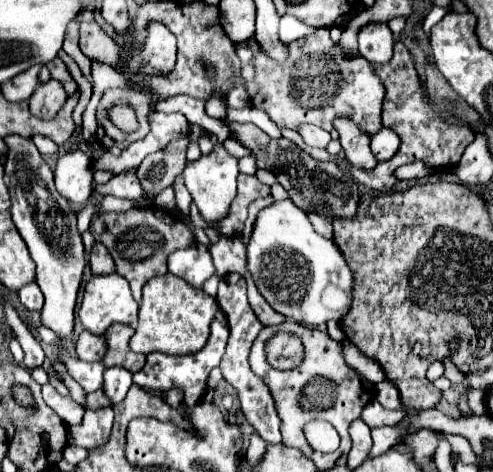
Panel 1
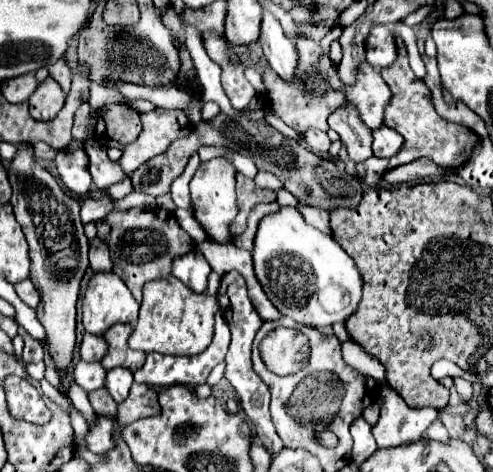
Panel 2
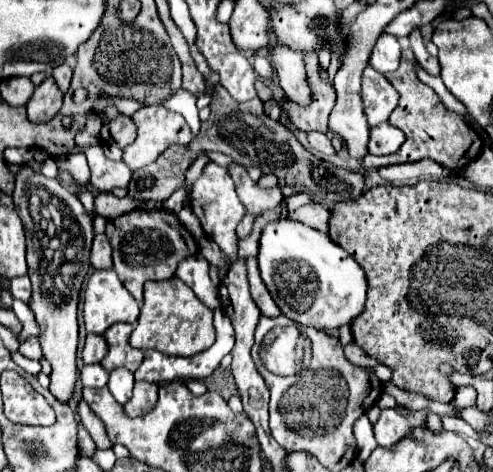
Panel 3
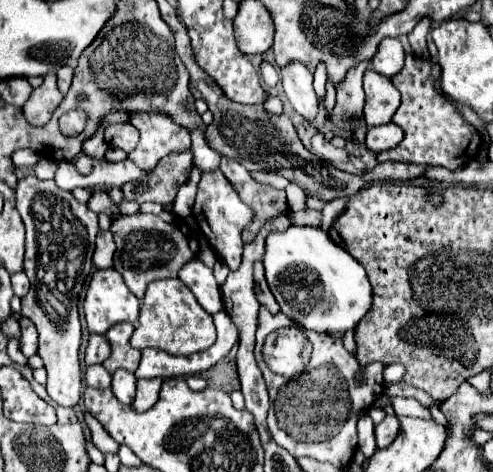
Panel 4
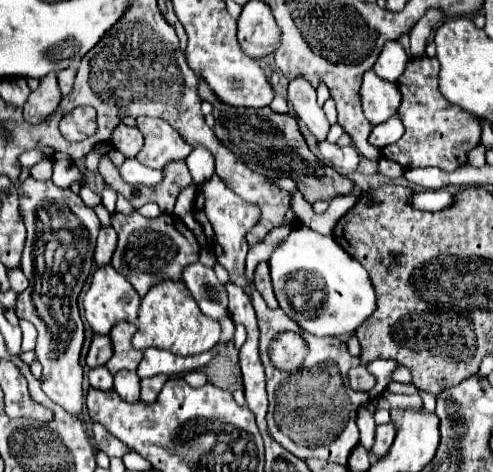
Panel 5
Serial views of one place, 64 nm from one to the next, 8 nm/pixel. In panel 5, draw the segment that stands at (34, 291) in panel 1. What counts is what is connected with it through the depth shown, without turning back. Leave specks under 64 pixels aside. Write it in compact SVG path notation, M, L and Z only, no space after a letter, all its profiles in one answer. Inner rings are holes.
M10 268L8 270L8 282L10 282L10 288L18 294L18 292L24 292L26 286L28 286L28 280L26 276L20 272L20 268Z

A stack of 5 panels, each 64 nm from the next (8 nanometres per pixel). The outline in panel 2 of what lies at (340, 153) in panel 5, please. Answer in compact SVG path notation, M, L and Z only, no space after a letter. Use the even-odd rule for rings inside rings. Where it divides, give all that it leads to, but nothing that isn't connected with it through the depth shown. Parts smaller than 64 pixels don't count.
M312 128L308 132L304 132L304 140L308 144L308 148L316 154L326 154L328 148L330 148L330 138L326 132L318 130L318 128Z

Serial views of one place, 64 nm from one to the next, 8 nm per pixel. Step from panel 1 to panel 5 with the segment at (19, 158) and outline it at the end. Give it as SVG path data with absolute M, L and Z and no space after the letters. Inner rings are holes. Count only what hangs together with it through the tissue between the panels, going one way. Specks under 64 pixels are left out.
M30 176L18 186L18 194L20 214L28 230L20 270L28 276L30 286L16 298L16 316L32 322L38 330L34 352L42 364L40 386L44 394L62 406L68 414L80 416L84 408L80 366L84 326L78 314L78 294L92 270L100 220L94 210L80 200L78 194L68 188L56 188L52 180L36 180ZM68 246L78 248L78 266L66 264L64 252Z

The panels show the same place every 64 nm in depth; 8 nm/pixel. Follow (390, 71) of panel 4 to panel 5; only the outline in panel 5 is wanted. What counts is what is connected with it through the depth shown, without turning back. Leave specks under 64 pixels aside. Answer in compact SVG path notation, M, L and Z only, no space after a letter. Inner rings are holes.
M388 42L388 44L384 44L384 48L374 64L374 72L388 82L396 82L400 78L400 74L404 72L408 60L410 58L404 52L404 48L400 46L400 42Z

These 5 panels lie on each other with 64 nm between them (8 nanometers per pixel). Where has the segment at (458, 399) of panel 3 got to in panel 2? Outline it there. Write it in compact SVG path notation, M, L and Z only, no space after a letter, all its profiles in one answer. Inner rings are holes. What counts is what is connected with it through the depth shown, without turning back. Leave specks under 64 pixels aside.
M454 378L454 386L456 386L456 390L458 390L458 394L460 394L460 398L464 402L470 402L476 396L474 394L474 386L468 380L464 380L464 378Z

